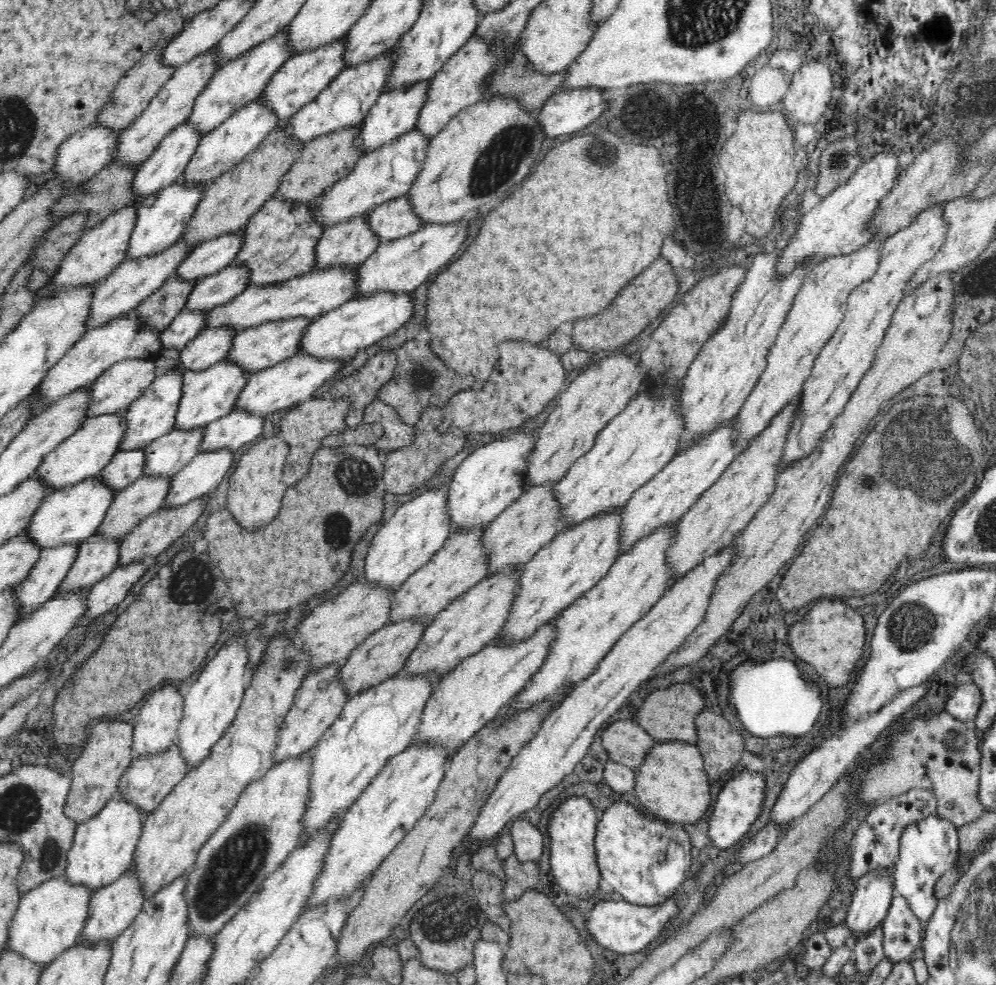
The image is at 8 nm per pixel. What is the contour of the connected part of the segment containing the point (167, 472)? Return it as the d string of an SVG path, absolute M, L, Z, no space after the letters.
M172 429L144 449L143 474L148 477L174 477L200 450L204 429L181 432Z

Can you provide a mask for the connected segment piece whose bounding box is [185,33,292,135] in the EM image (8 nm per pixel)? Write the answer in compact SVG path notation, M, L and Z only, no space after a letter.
M279 33L256 46L255 49L248 50L242 57L224 64L222 68L218 68L214 77L210 78L210 82L200 91L200 94L197 94L194 106L185 123L193 129L193 132L204 135L216 126L220 126L249 102L257 100L258 95L268 85L278 68L290 57L292 54L286 49L286 38L284 38L283 33Z

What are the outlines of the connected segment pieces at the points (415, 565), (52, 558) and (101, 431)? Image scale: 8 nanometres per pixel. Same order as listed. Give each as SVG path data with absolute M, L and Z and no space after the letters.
M448 482L438 488L430 488L414 500L402 504L394 516L379 528L368 548L364 572L365 578L380 587L397 590L401 584L446 543L452 533L454 520L451 519Z
M79 544L58 546L56 549L42 549L30 574L13 587L17 599L17 622L26 619L56 595L58 587L79 552Z
M120 413L84 420L72 436L65 438L52 452L44 455L44 460L35 472L38 481L50 490L57 490L68 489L96 477L117 453L117 443L124 431L125 420Z

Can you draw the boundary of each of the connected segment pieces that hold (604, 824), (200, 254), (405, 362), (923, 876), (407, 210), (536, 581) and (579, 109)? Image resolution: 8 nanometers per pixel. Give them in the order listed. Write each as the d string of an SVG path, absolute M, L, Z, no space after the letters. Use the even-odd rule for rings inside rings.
M616 802L604 810L600 820L597 820L596 836L593 838L593 848L596 853L597 869L616 897L626 902L640 906L654 906L664 903L682 886L688 878L690 870L690 838L684 830L670 828L669 822L662 819L650 820L640 813L636 807L627 802Z
M228 233L198 245L176 267L174 276L182 280L199 280L216 274L232 264L241 247L242 233Z
M404 342L396 355L399 358L399 364L388 382L383 384L379 390L377 398L395 408L395 411L401 416L406 424L414 426L419 421L419 414L428 405L438 405L446 403L447 400L457 391L472 386L472 375L456 374L448 365L437 357L428 342ZM398 402L419 402L418 404L398 404Z
M938 814L928 815L915 823L904 827L899 842L899 857L894 868L896 893L902 895L911 911L926 924L937 907L933 890L936 881L952 868L958 856L957 827Z
M409 197L395 198L373 208L367 218L369 229L380 241L399 239L422 227L421 220L413 213Z
M616 507L557 531L553 541L522 566L518 596L500 634L508 639L524 639L590 590L619 558L623 548L622 526L623 508Z
M584 88L554 93L535 113L541 132L546 134L546 138L566 138L582 130L608 108L607 101L602 99L603 92L601 89Z

